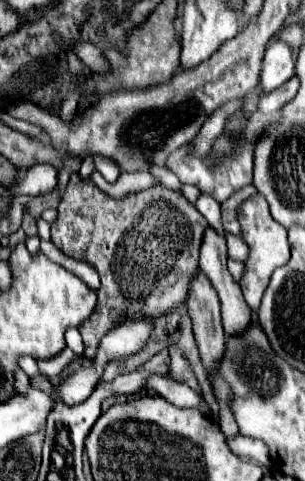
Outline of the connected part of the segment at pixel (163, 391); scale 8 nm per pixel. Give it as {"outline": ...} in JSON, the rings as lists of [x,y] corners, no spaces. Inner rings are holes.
{"outline":[[[153,376],[147,380],[145,384],[145,390],[149,392],[157,392],[159,396],[167,398],[171,404],[175,406],[191,406],[191,408],[199,408],[201,412],[209,412],[207,404],[203,402],[203,398],[191,390],[187,384],[179,384],[179,382],[173,382],[169,378],[161,378],[161,376]]]}

